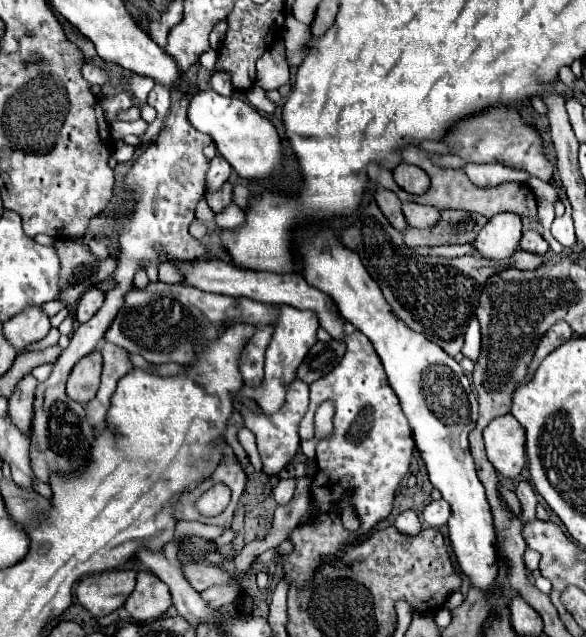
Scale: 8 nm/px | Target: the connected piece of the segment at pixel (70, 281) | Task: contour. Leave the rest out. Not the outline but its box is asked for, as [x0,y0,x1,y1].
[58,240,118,306]

